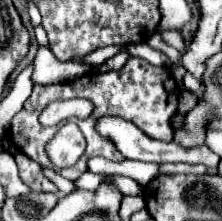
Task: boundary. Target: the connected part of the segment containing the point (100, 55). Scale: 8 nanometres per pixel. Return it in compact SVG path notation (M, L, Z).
M107 46L87 54L83 60L87 65L98 66L121 51L126 51L126 46Z

